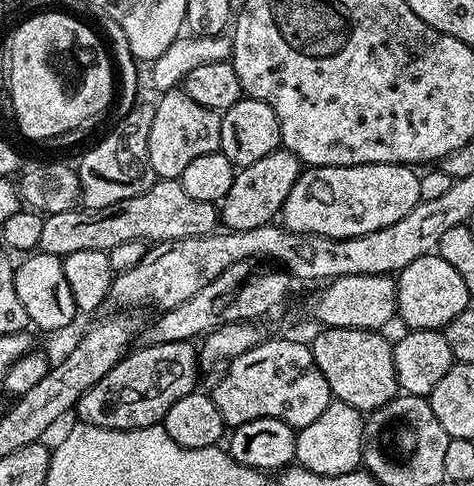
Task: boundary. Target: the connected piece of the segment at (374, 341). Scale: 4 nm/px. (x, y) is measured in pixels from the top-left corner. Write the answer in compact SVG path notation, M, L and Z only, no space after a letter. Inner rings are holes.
M325 327L317 332L317 335L310 339L312 356L318 369L322 369L322 377L326 377L326 385L330 385L333 396L339 402L350 405L361 413L371 413L396 398L400 386L398 385L398 373L394 373L393 340L391 338L387 339L380 331L363 331L349 327Z

